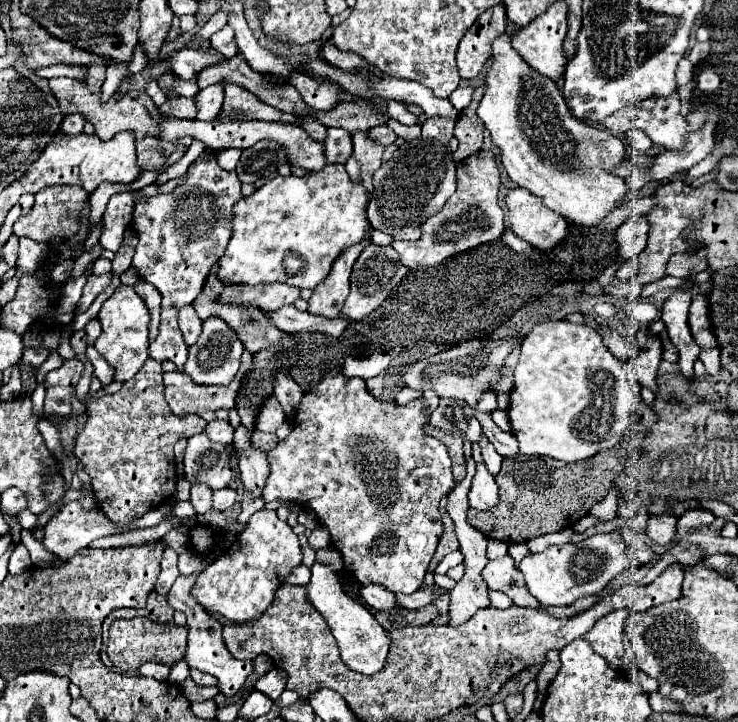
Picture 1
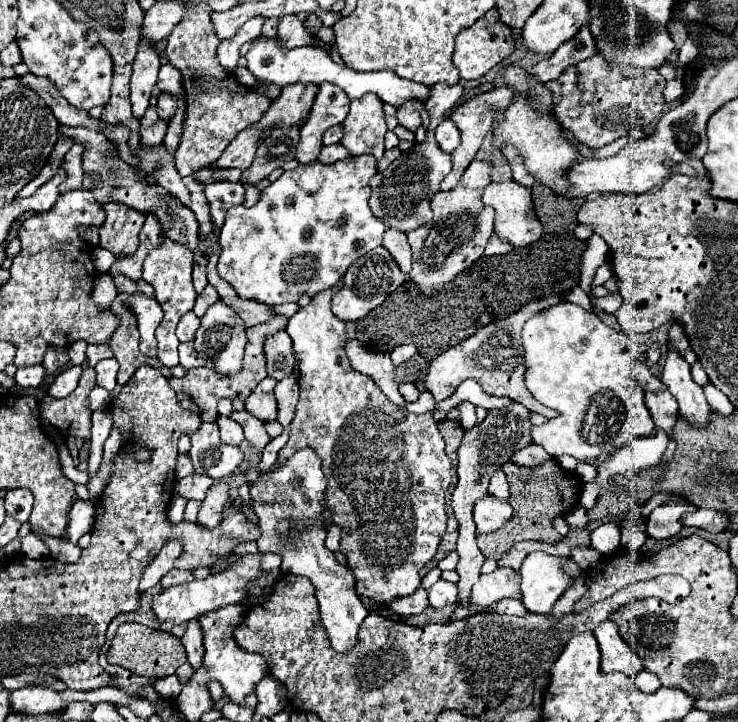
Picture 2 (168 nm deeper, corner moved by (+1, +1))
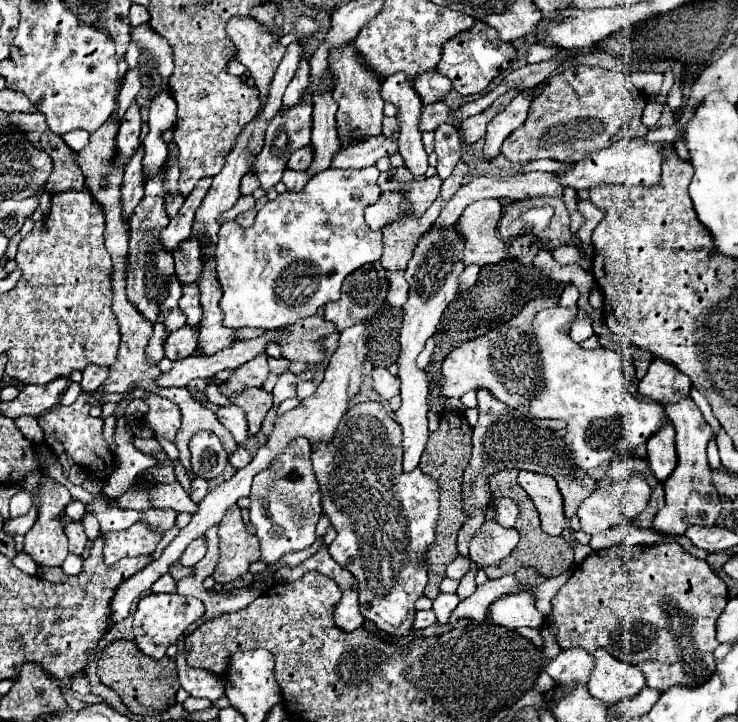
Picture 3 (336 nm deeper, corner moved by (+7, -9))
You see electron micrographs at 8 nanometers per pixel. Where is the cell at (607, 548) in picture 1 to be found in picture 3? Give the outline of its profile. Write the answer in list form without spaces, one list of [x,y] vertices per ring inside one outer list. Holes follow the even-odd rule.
[[[519,591],[515,595],[507,595],[505,599],[497,599],[491,607],[491,619],[497,625],[507,629],[515,627],[543,627],[545,615],[535,605],[533,591]]]

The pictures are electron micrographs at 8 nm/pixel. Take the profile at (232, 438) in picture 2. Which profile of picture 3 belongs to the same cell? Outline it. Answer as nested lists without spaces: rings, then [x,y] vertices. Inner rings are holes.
[[[243,447],[235,449],[235,451],[229,455],[229,463],[231,463],[235,469],[245,467],[249,461],[251,461],[251,455],[249,455],[249,451],[247,451],[247,449],[243,449]]]

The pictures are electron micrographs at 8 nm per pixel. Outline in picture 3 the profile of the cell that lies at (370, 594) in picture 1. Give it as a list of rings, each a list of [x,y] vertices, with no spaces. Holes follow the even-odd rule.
[[[417,611],[417,613],[415,613],[415,619],[413,619],[413,629],[415,629],[415,631],[425,629],[425,627],[433,625],[435,621],[437,621],[437,619],[435,619],[435,615],[433,615],[431,611]]]

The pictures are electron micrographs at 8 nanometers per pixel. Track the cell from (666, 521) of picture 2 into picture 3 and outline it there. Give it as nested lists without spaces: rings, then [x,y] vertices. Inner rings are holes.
[[[689,395],[681,397],[675,403],[663,403],[663,409],[677,433],[675,435],[677,467],[669,475],[667,483],[663,483],[665,507],[655,515],[651,529],[663,535],[683,535],[689,525],[713,525],[721,511],[719,495],[711,483],[711,473],[707,463],[707,445],[713,437],[713,431]]]

